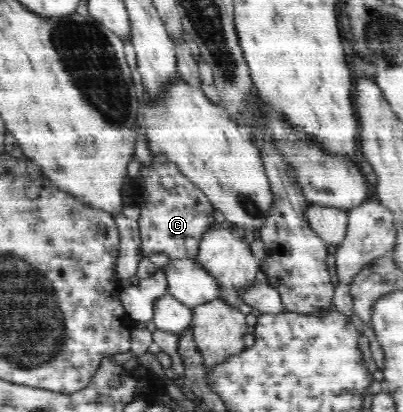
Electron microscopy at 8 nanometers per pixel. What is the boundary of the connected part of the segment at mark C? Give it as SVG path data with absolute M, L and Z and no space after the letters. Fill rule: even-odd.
M153 154L152 156L152 164L149 167L142 165L137 179L143 197L139 204L140 218L137 220L141 237L141 257L148 258L150 253L166 253L170 260L194 260L203 233L207 232L207 229L215 222L213 214L215 207L201 189L198 189L183 173L180 173L176 164L164 161L163 155L160 155L160 158L156 158Z

